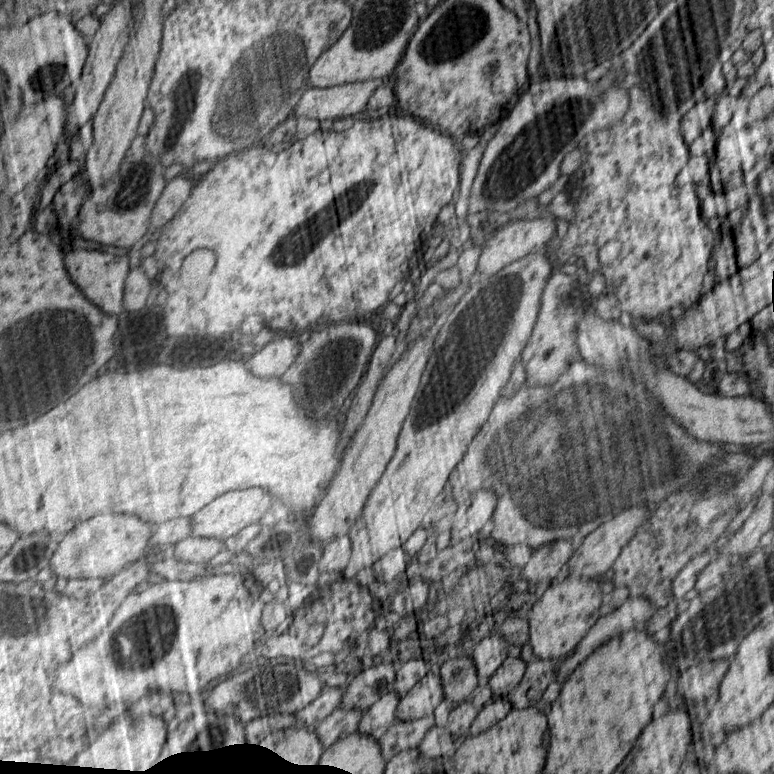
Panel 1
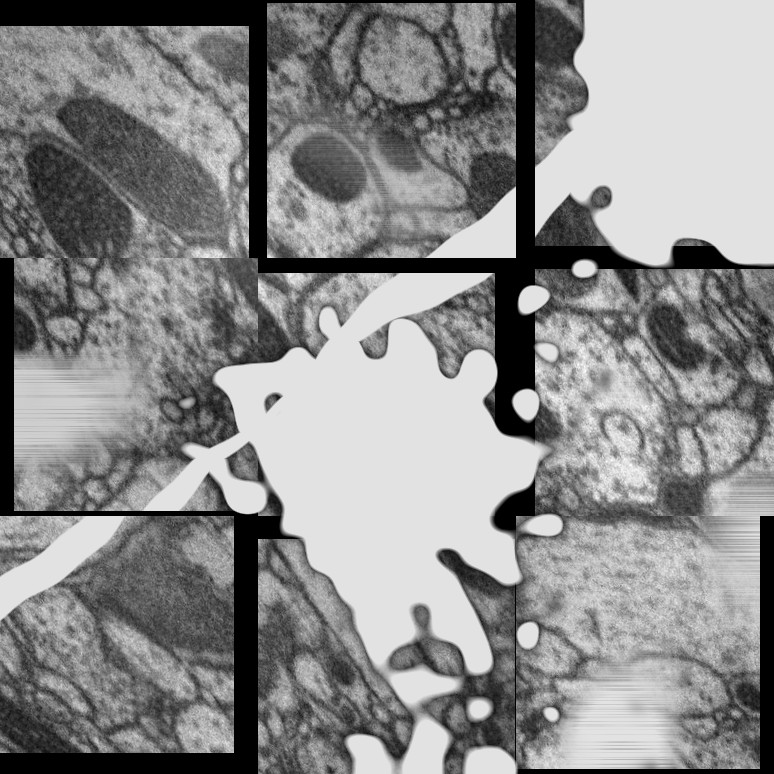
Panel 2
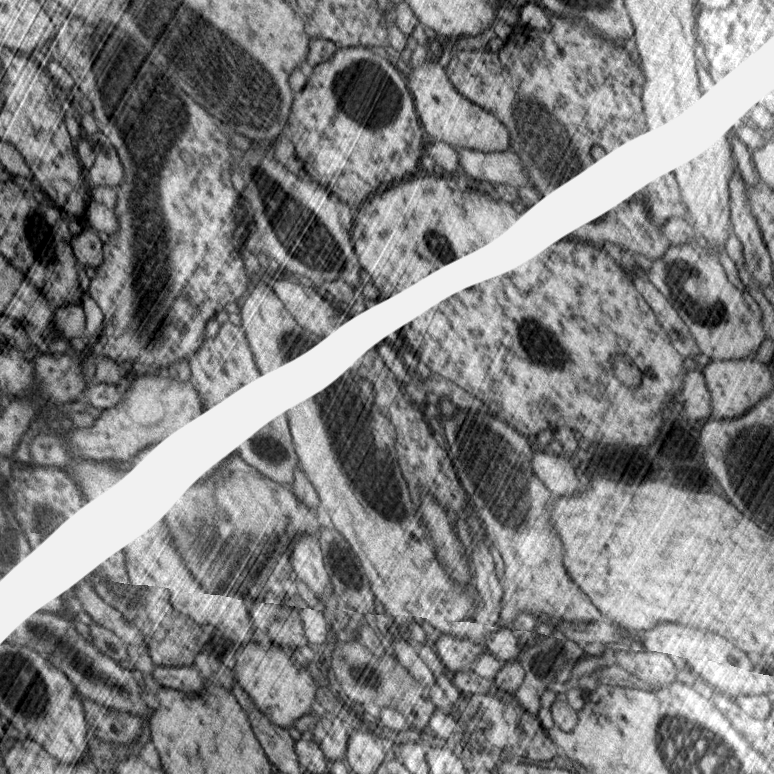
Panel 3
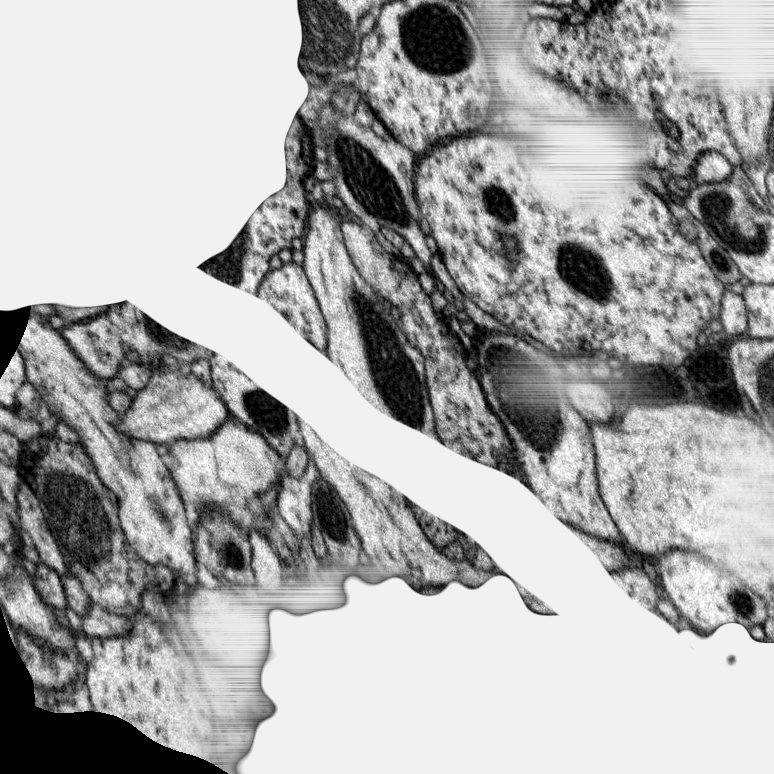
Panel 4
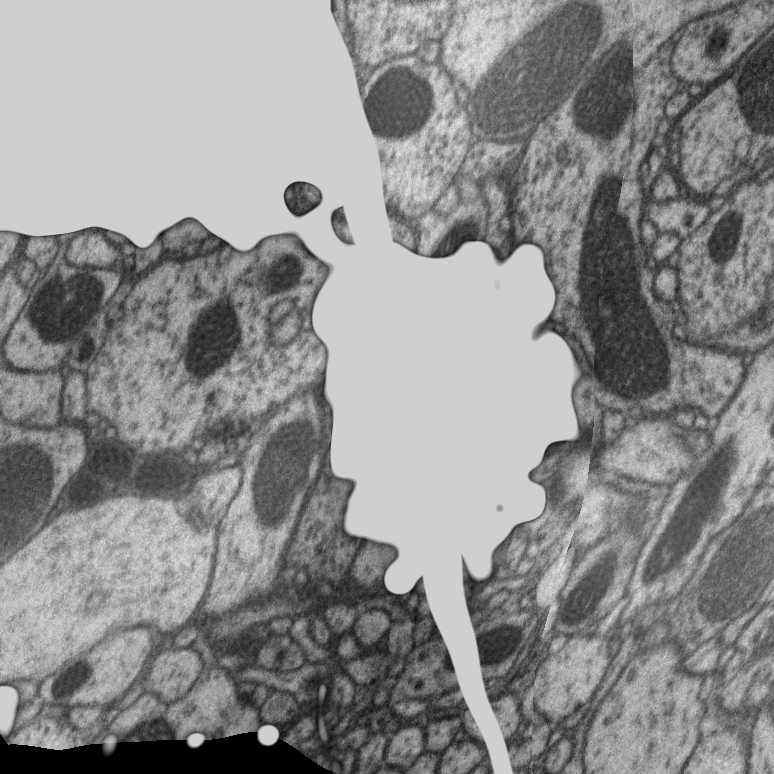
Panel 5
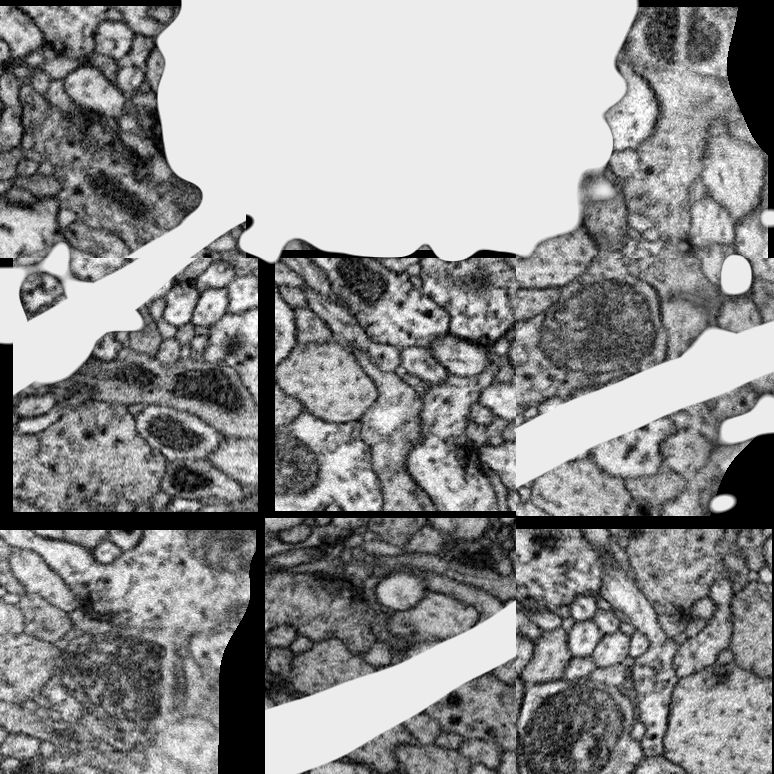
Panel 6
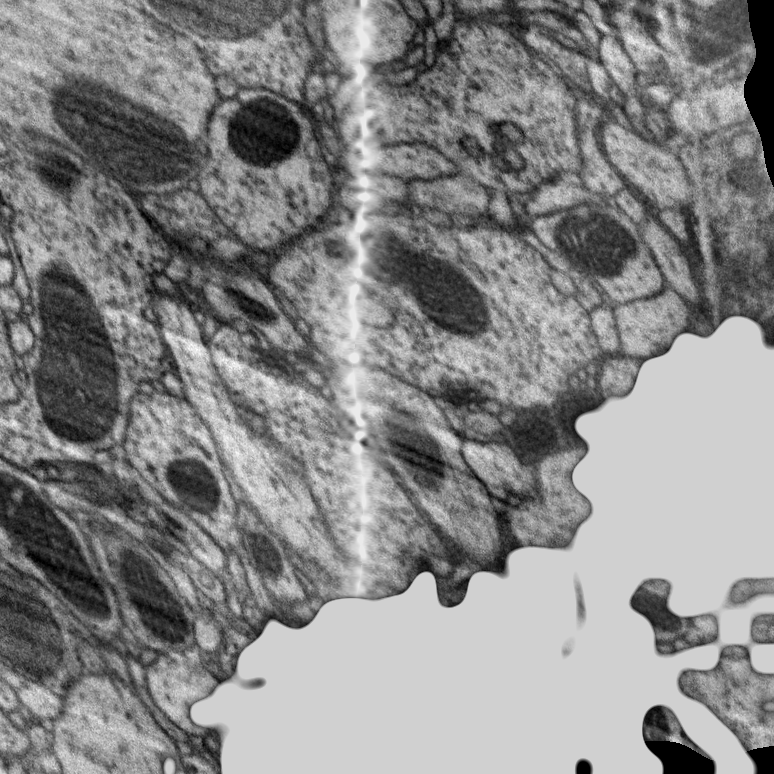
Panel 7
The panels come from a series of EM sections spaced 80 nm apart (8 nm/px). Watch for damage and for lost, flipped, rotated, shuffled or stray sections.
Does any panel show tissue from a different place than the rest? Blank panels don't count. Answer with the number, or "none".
6

